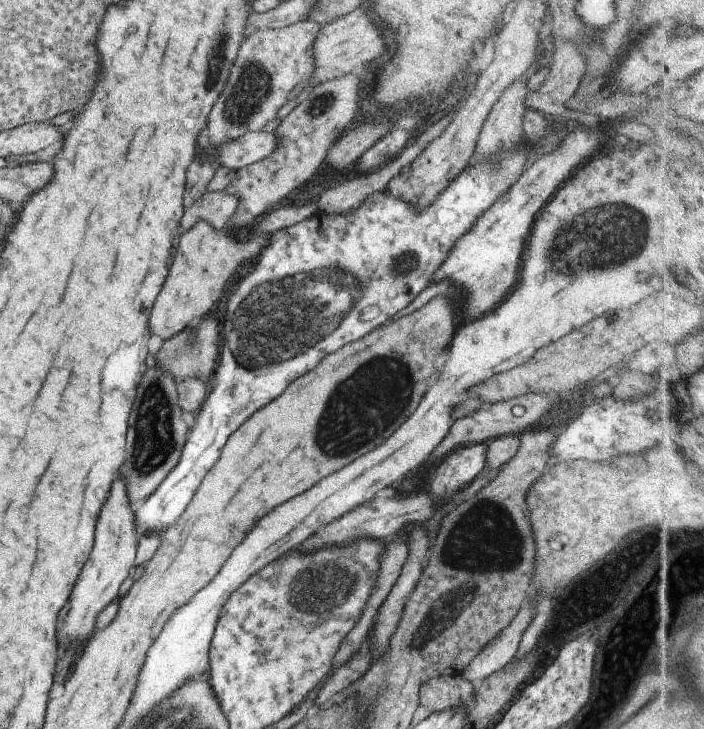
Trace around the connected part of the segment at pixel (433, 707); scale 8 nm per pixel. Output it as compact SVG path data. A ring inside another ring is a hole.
M440 676L425 682L419 691L419 704L429 712L446 711L458 705L471 709L474 704L474 684L463 677Z

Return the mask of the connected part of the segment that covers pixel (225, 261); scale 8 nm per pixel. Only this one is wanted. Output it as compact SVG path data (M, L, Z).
M197 221L197 224L189 232L185 232L179 240L173 258L173 270L169 266L165 284L157 294L149 314L149 332L153 336L159 336L161 340L170 339L190 323L209 314L209 308L221 298L225 282L235 272L235 268L245 258L258 255L263 247L269 245L273 234L274 232L263 232L241 243L237 242L231 232L220 233L207 221Z

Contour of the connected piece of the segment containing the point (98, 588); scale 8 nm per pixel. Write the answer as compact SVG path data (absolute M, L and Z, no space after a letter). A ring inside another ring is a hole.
M119 476L109 490L109 496L105 504L99 510L97 522L95 522L95 542L91 548L91 554L79 572L79 578L73 586L71 598L69 598L69 614L65 618L65 634L67 642L75 642L74 649L83 648L86 638L91 636L95 630L94 624L96 616L113 599L120 596L119 590L121 582L125 580L129 568L133 566L135 548L138 545L138 534L136 533L136 522L134 521L134 512L129 507L130 500L127 496L123 478Z

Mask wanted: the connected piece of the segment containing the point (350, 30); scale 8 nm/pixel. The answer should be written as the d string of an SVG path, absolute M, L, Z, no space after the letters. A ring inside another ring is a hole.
M357 8L330 23L321 24L318 28L318 33L310 46L312 71L305 84L320 85L359 71L365 64L375 60L383 50L385 50L385 44L377 28L371 24L369 16L363 16L363 10Z

